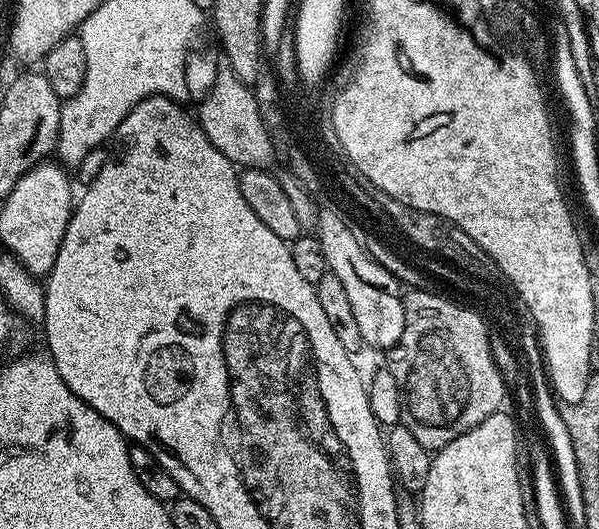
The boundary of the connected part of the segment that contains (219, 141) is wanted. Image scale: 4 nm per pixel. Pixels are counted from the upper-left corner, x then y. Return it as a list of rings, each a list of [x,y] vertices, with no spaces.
[[[230,71],[228,84],[226,84],[226,78],[222,76],[222,78],[214,78],[213,87],[204,100],[202,106],[204,114],[200,119],[198,118],[199,125],[207,138],[211,140],[212,146],[222,151],[237,167],[271,167],[271,162],[274,162],[274,144],[272,146],[272,138],[268,135],[270,126],[264,122],[263,114],[259,110],[259,104],[256,103],[255,93],[250,89],[249,83],[238,80],[238,76],[234,71]]]

